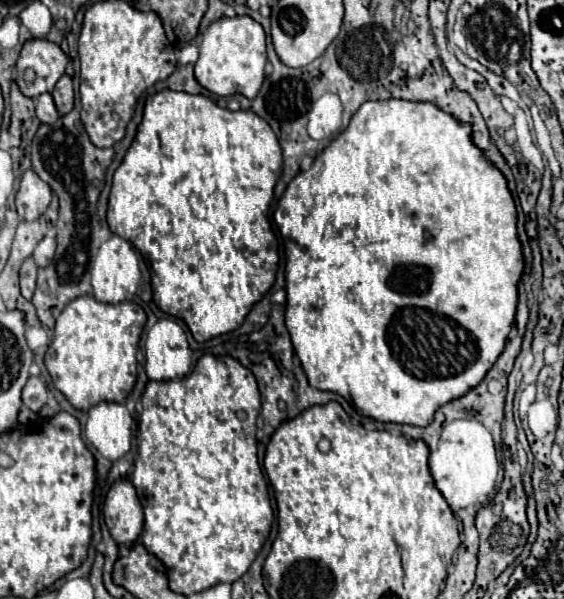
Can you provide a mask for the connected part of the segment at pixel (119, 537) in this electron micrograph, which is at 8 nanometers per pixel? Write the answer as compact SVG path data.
M119 480L111 486L105 500L105 524L119 546L131 548L143 532L143 508L129 480Z

